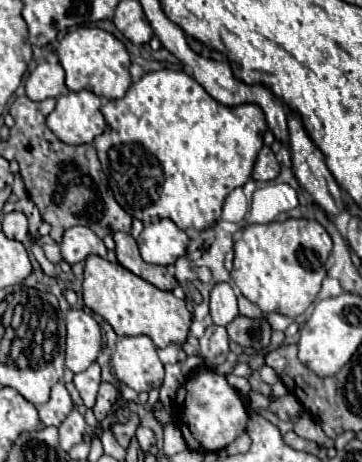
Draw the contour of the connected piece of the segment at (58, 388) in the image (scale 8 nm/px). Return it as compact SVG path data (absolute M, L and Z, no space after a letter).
M56 383L52 387L50 401L38 407L38 415L40 415L42 425L58 427L66 419L66 415L72 411L72 407L74 407L74 403L72 403L70 393L66 391L64 383Z

